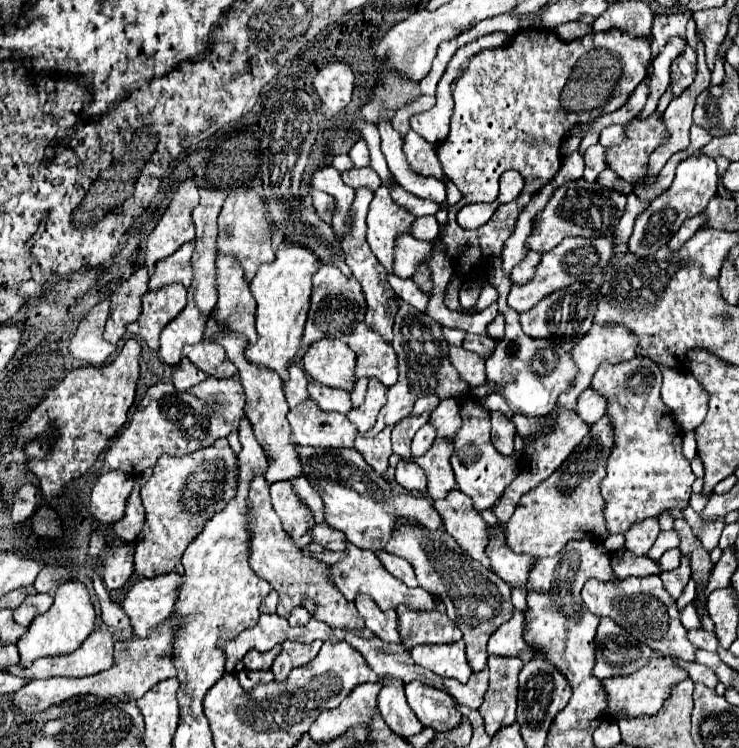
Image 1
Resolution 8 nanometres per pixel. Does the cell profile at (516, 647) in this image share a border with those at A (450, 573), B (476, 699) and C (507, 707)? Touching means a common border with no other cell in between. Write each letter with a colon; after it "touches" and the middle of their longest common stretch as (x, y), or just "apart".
A: touches (497, 629)
B: apart
C: touches (507, 656)

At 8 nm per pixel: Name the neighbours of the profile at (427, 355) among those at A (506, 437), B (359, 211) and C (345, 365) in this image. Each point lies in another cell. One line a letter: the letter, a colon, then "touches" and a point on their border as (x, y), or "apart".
A: apart
B: touches (394, 318)
C: apart

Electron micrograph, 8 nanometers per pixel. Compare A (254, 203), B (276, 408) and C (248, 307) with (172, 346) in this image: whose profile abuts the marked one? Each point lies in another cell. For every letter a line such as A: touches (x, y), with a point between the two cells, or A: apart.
A: touches (217, 226)
B: touches (205, 325)
C: touches (215, 286)

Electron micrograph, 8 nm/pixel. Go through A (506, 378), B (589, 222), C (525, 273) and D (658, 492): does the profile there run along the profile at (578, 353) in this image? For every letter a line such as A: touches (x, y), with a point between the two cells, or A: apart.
A: touches (574, 379)
B: apart
C: apart
D: touches (610, 362)

